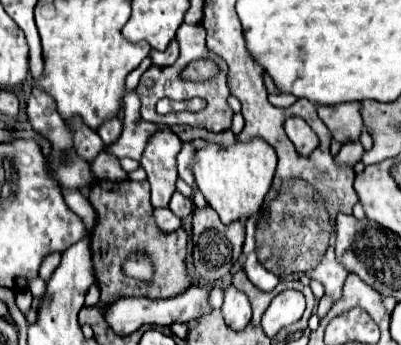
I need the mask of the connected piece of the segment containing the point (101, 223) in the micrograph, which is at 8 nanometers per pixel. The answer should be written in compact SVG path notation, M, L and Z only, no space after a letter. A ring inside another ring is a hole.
M98 180L88 190L88 200L96 210L96 226L90 232L90 250L94 262L94 276L100 286L100 304L116 302L122 296L146 296L146 298L168 298L184 292L190 286L186 272L186 232L178 228L172 234L164 234L156 228L152 220L150 186L148 182L110 182ZM134 252L146 254L154 266L154 276L148 282L130 278L124 274L122 264Z

